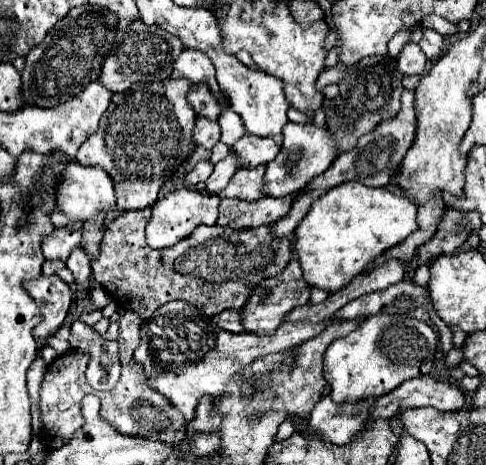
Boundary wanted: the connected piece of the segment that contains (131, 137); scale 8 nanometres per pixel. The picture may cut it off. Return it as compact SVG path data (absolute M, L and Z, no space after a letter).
M167 78L155 84L139 84L125 92L117 92L111 98L107 112L101 118L99 130L81 144L75 160L83 166L101 166L115 184L119 210L145 210L155 204L161 186L177 172L177 168L189 158L195 148L193 126L197 120L195 110L189 106L187 94L193 84L187 78Z

